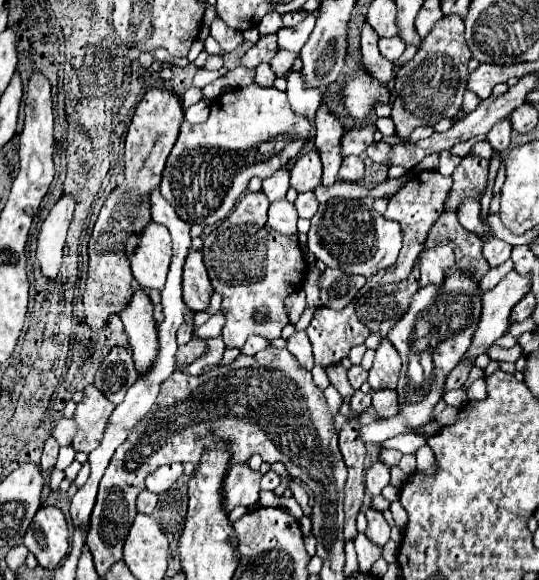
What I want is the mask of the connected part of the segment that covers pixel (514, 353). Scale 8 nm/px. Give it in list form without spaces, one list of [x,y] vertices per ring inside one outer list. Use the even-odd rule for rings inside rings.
[[[516,344],[513,348],[505,349],[497,345],[492,345],[487,355],[491,360],[497,360],[499,362],[511,362],[515,363],[522,355],[522,347],[520,344]]]

